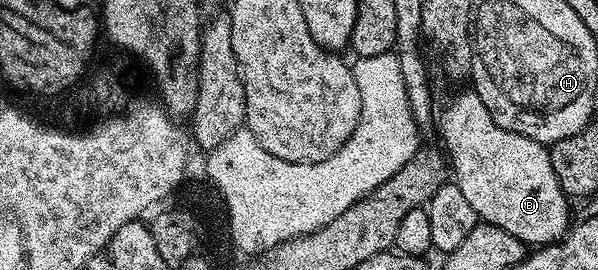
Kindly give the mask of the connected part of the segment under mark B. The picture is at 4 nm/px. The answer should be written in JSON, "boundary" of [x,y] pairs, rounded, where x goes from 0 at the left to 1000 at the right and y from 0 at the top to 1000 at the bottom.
{"boundary":[[[793,337],[764,348],[737,404],[731,433],[732,478],[741,504],[739,548],[758,644],[758,681],[771,693],[771,711],[801,800],[803,822],[838,841],[838,856],[851,856],[851,870],[858,870],[881,915],[926,907],[948,874],[958,789],[955,804],[953,781],[948,778],[952,733],[941,711],[938,678],[931,678],[931,648],[925,648],[921,559],[916,541],[870,493],[831,470],[824,426],[818,426],[818,396],[804,381]]]}

